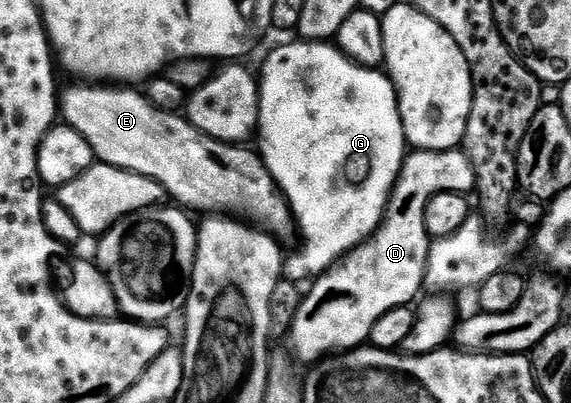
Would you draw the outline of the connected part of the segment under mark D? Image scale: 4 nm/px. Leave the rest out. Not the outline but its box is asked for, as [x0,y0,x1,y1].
[292,150,477,363]

